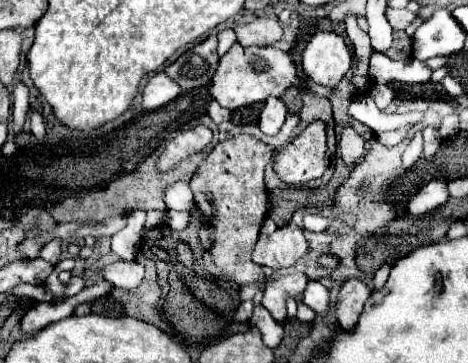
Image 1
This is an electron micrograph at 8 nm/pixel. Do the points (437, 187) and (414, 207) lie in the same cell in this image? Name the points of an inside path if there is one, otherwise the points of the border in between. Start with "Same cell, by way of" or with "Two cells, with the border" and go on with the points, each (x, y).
Same cell, by way of (417, 205)

